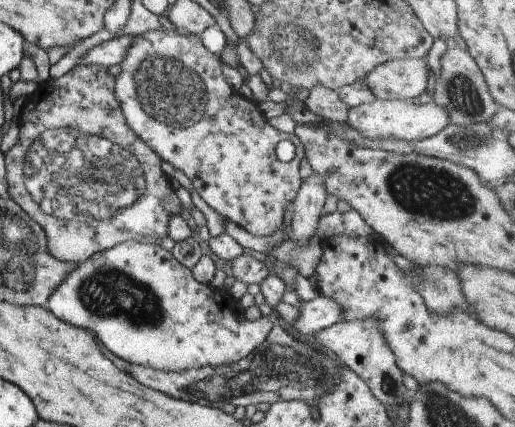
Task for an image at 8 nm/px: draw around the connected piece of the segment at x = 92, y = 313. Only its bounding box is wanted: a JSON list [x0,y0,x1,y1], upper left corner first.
[46,240,271,372]

